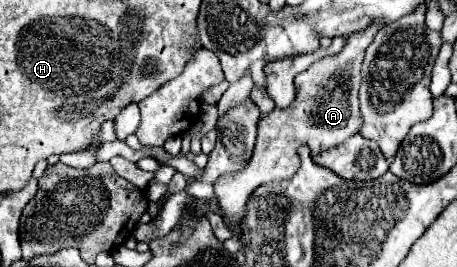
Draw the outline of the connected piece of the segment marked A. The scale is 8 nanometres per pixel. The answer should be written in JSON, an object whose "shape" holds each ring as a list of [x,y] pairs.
{"shape":[[[374,20],[364,30],[348,34],[344,48],[334,54],[314,62],[308,70],[296,74],[296,100],[288,108],[274,108],[270,114],[262,114],[258,122],[258,138],[248,166],[236,174],[222,174],[214,184],[214,198],[222,212],[226,226],[232,230],[236,238],[242,236],[242,220],[246,216],[248,196],[266,182],[276,182],[290,178],[300,160],[296,156],[296,148],[300,144],[308,146],[312,152],[322,152],[324,148],[332,148],[332,144],[344,142],[348,136],[354,136],[360,130],[360,106],[358,106],[358,88],[360,88],[360,66],[364,60],[364,52],[384,26],[384,20]]]}

